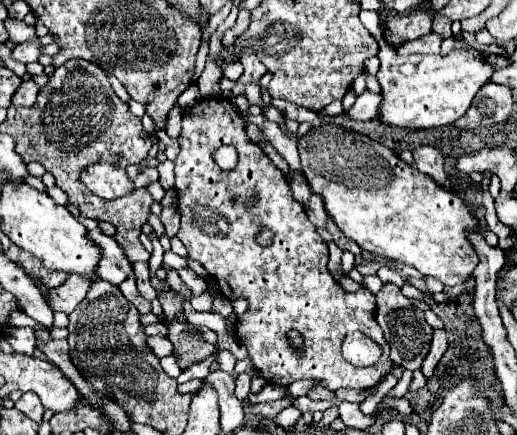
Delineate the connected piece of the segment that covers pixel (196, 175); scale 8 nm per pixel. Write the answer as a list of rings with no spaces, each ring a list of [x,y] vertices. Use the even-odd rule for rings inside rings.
[[[224,97],[200,99],[194,107],[184,109],[182,133],[178,139],[180,153],[174,161],[178,211],[182,215],[178,239],[188,249],[188,257],[200,261],[206,267],[206,271],[216,279],[218,289],[226,299],[230,299],[230,295],[246,295],[248,309],[236,321],[236,337],[240,343],[246,345],[248,357],[252,359],[260,375],[266,381],[282,387],[298,379],[324,381],[330,391],[338,391],[340,387],[352,389],[374,387],[384,375],[390,373],[392,361],[384,355],[384,359],[380,359],[372,367],[360,369],[350,365],[342,357],[340,347],[348,333],[360,331],[374,343],[378,343],[382,351],[390,351],[388,343],[384,341],[382,329],[374,319],[376,297],[366,287],[360,287],[356,293],[346,293],[340,287],[340,283],[330,275],[330,271],[326,269],[328,245],[316,233],[316,227],[308,221],[304,205],[300,205],[292,197],[292,191],[280,169],[266,157],[266,153],[258,145],[252,145],[250,139],[246,137],[244,117]],[[220,145],[234,145],[238,151],[238,165],[232,171],[220,169],[212,159],[212,151],[216,151]],[[254,197],[258,197],[258,205],[248,209],[246,203],[252,201]],[[264,227],[272,229],[274,233],[274,243],[270,247],[260,247],[256,243],[256,235]],[[292,329],[298,329],[304,337],[304,351],[300,355],[286,341],[286,333]]]

